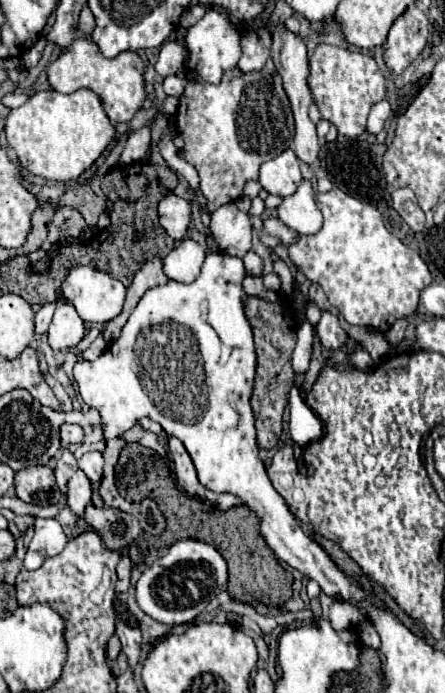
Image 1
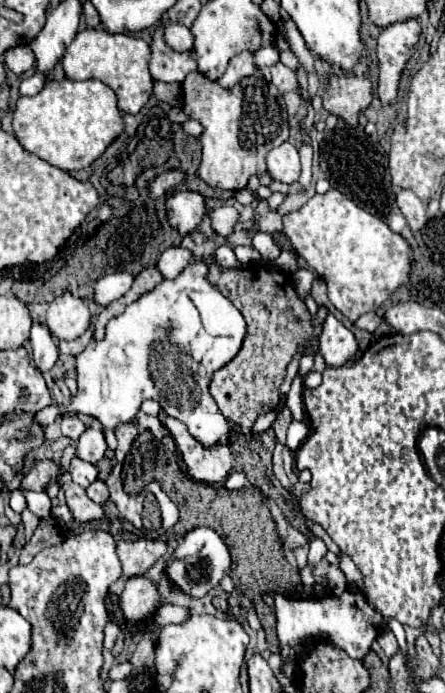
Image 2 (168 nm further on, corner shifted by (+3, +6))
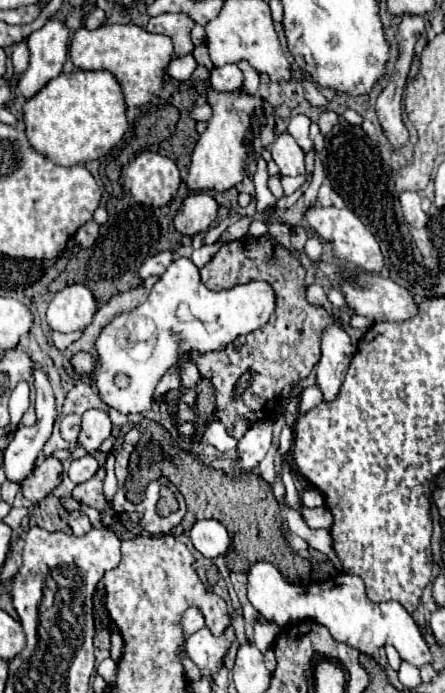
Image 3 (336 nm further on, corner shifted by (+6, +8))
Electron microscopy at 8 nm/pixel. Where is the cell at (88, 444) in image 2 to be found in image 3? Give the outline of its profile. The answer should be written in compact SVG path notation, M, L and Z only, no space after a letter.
M88 409L82 415L82 431L80 431L78 441L88 453L94 453L98 451L102 441L110 437L110 431L112 431L112 421L108 413L100 409Z

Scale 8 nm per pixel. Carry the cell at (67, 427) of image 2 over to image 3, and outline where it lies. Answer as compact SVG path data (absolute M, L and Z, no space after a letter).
M66 415L60 423L60 433L68 443L76 443L80 433L80 415Z

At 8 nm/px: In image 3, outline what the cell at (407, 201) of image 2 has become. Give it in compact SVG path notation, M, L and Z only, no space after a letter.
M414 191L400 193L400 203L402 203L404 217L412 227L424 227L426 225L428 217L420 207L420 195L418 193L414 193Z

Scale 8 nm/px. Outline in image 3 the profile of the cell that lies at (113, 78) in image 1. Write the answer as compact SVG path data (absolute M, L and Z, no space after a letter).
M102 25L94 31L82 27L70 43L70 57L78 69L108 69L116 75L124 89L126 105L140 107L160 95L164 87L166 67L174 55L174 43L166 35L150 33L140 25Z

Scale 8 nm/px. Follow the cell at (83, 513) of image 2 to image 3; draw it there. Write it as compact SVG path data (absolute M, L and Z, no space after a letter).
M72 511L68 523L70 523L70 527L72 527L72 531L74 531L76 537L82 537L82 535L86 535L92 529L88 517L84 513L80 513L80 511Z

